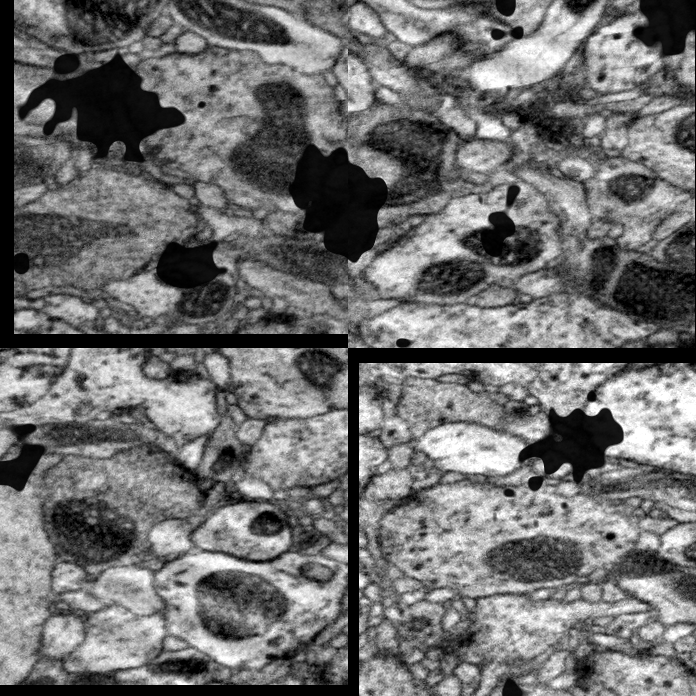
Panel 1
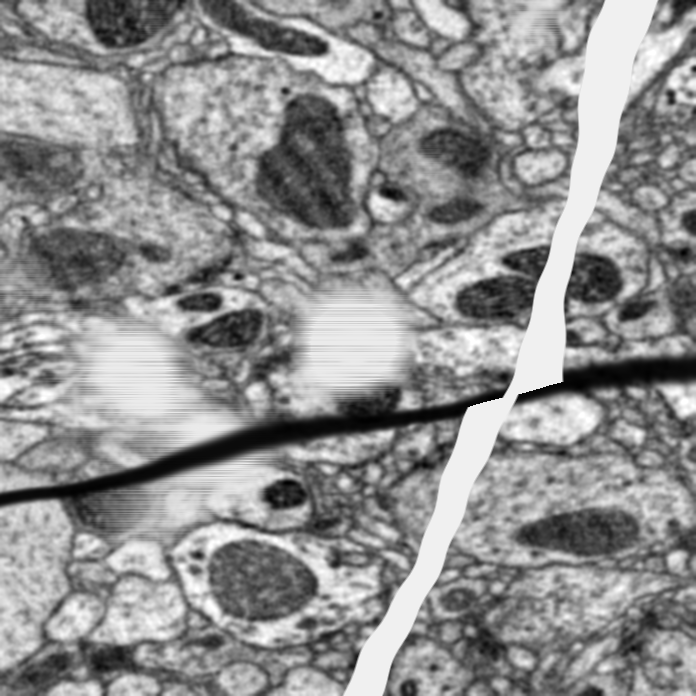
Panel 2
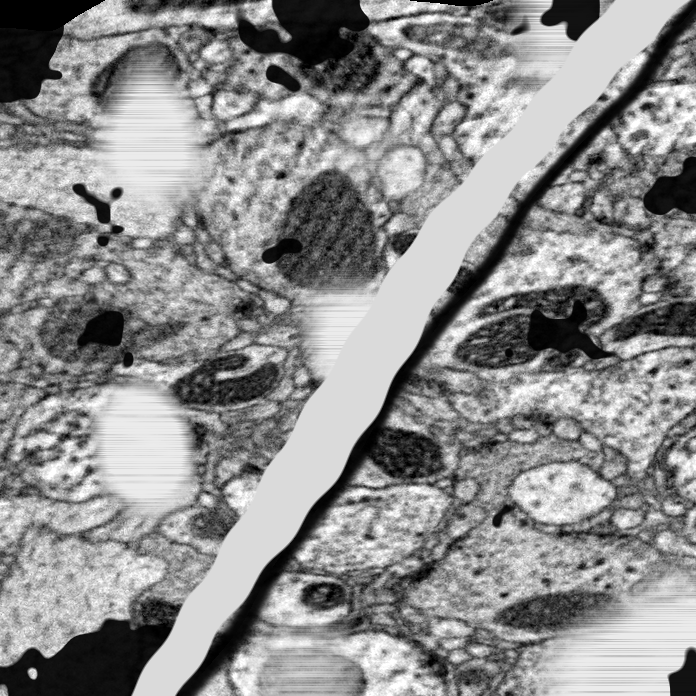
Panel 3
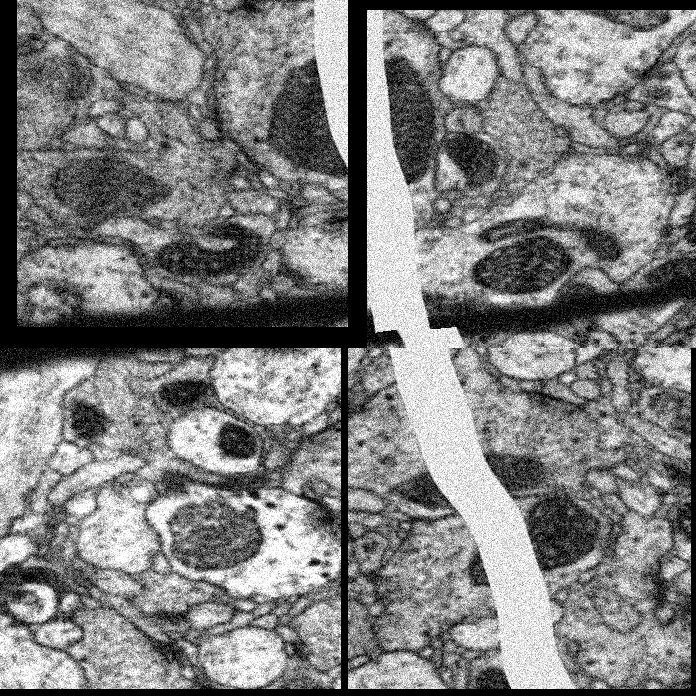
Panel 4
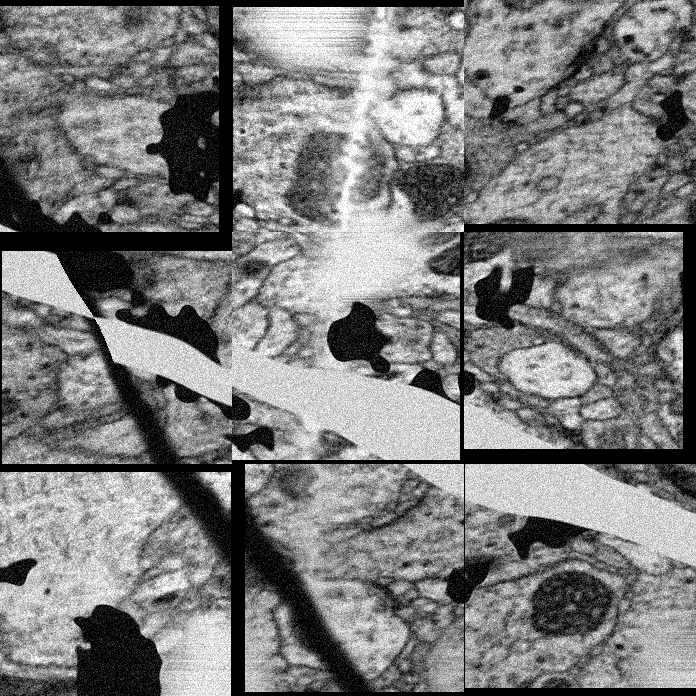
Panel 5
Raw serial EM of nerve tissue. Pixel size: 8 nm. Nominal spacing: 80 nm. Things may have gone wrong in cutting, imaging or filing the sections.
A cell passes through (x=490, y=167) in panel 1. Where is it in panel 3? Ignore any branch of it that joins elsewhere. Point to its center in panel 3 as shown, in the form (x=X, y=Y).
(x=565, y=198)

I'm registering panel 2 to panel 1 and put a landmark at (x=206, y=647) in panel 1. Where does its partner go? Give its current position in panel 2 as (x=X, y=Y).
(x=223, y=624)

